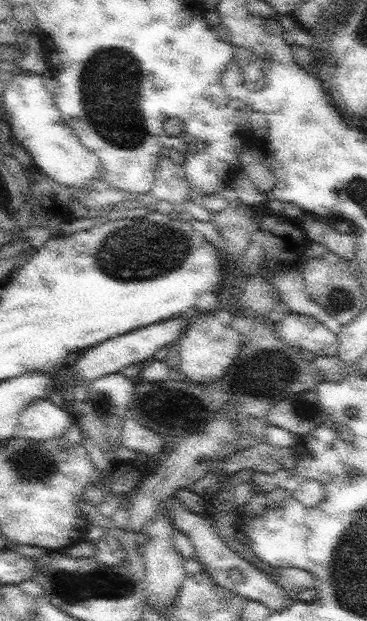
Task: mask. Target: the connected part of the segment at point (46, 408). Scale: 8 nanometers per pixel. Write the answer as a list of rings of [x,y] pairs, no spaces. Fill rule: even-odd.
[[[49,399],[34,401],[21,412],[17,433],[36,442],[64,436],[75,416]]]

